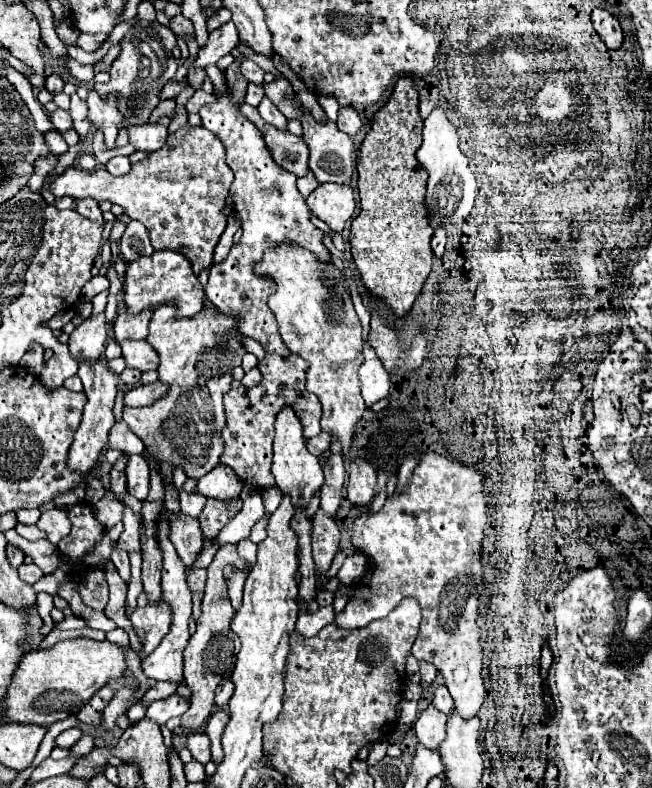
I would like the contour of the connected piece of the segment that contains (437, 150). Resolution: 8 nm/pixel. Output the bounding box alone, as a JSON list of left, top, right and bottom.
[416,108,476,232]

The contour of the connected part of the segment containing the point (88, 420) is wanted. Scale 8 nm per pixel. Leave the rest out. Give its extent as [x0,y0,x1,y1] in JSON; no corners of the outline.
[68,360,118,472]

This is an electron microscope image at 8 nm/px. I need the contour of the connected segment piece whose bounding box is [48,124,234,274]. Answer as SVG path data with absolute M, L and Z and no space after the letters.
M184 124L176 132L172 132L166 140L166 144L152 152L146 160L132 164L132 170L124 176L112 176L108 170L94 170L94 172L82 172L80 168L72 166L68 168L62 176L54 178L52 184L48 186L56 198L70 196L74 200L80 198L94 198L94 200L110 200L112 204L118 204L124 208L124 214L130 216L130 220L138 220L146 226L148 238L154 246L154 250L176 250L184 254L190 264L194 274L200 274L200 270L208 268L212 264L212 252L216 246L216 236L222 236L226 228L226 216L222 214L224 210L224 200L230 192L234 174L224 162L224 146L222 142L208 130L204 128L194 128L190 124Z

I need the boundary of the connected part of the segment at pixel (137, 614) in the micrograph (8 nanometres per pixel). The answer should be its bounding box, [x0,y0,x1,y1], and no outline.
[130,598,172,656]

